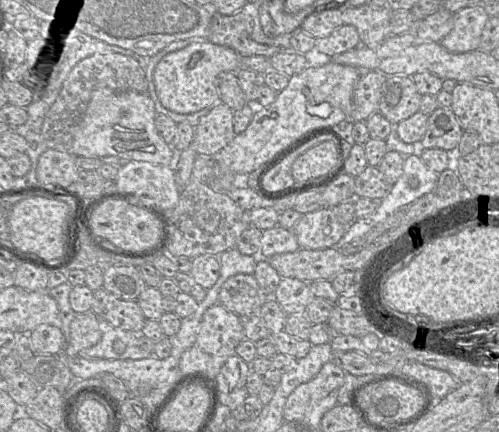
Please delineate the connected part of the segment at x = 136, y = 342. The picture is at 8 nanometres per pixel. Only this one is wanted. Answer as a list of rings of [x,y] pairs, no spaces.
[[[100,318],[98,325],[101,331],[101,339],[94,346],[81,350],[78,353],[78,356],[82,356],[84,358],[99,358],[106,360],[142,359],[149,356],[154,356],[147,354],[141,349],[140,336],[144,336],[142,331],[123,330],[121,328],[112,326],[110,323]]]

